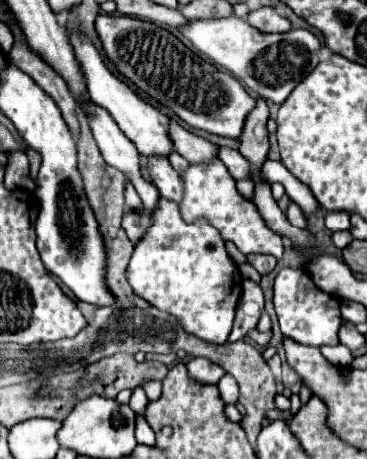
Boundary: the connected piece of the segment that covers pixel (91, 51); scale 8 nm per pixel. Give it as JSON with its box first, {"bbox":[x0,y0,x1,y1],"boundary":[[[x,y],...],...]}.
{"bbox":[66,21,172,157],"boundary":[[[76,21],[74,27],[66,27],[66,33],[68,33],[70,45],[74,49],[76,61],[80,65],[80,71],[84,75],[90,99],[96,101],[98,105],[104,105],[104,109],[108,109],[108,113],[118,123],[118,127],[122,129],[122,133],[136,145],[138,153],[142,153],[146,157],[148,157],[148,153],[164,153],[164,157],[168,157],[168,153],[172,151],[172,143],[168,143],[168,133],[164,133],[164,129],[168,127],[168,117],[158,107],[150,105],[138,93],[134,93],[124,81],[120,81],[106,67],[104,57],[98,53],[98,49],[90,41],[90,37],[82,31],[80,21]]]}

